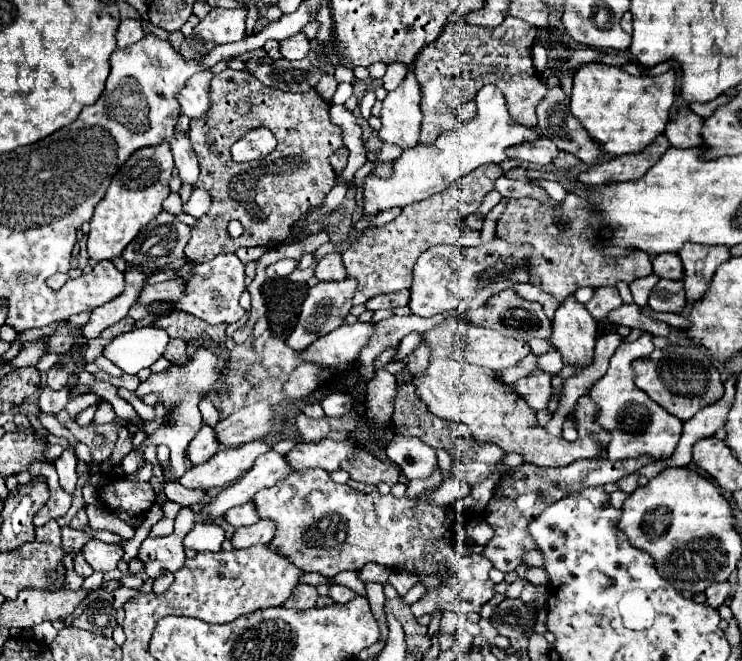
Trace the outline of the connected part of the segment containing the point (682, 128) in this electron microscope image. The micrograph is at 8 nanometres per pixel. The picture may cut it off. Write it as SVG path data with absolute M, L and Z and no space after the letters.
M690 108L678 110L676 118L666 126L666 138L674 148L694 148L700 144L702 118L696 116Z

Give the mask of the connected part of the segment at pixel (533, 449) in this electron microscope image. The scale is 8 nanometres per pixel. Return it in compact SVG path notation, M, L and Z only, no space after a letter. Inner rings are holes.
M450 318L422 334L422 340L432 350L426 374L416 378L416 390L420 400L428 406L428 412L442 420L462 424L478 442L490 442L506 452L518 452L526 462L536 466L568 466L574 460L598 458L604 454L604 450L590 436L584 440L568 442L564 438L548 434L542 426L538 426L536 412L532 412L528 404L524 404L524 400L512 396L512 392L508 392L508 386L498 382L490 370L454 362L450 358L452 336L454 334L450 332Z

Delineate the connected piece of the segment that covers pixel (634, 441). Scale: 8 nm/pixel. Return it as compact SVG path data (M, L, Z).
M648 332L642 334L636 342L622 342L610 358L606 376L598 380L590 390L592 400L600 406L596 422L602 428L606 428L612 436L608 444L608 460L626 460L638 456L652 456L656 460L670 458L682 436L682 422L634 386L632 360L640 356L648 356L648 352L652 350L654 350L652 334Z

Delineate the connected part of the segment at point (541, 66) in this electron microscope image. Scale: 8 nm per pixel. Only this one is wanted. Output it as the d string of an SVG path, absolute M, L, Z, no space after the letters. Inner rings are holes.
M534 44L534 46L532 46L532 56L534 56L534 66L536 66L536 70L542 74L542 72L548 68L546 48L540 46L540 44Z

